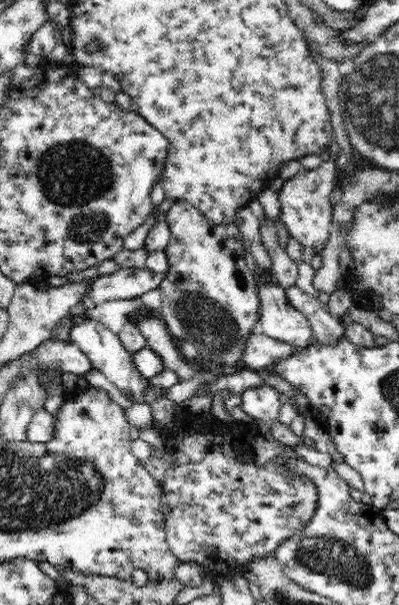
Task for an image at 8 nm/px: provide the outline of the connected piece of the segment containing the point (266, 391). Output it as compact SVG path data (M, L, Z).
M269 386L252 387L242 394L240 406L253 421L274 422L280 415L280 395L276 389Z

